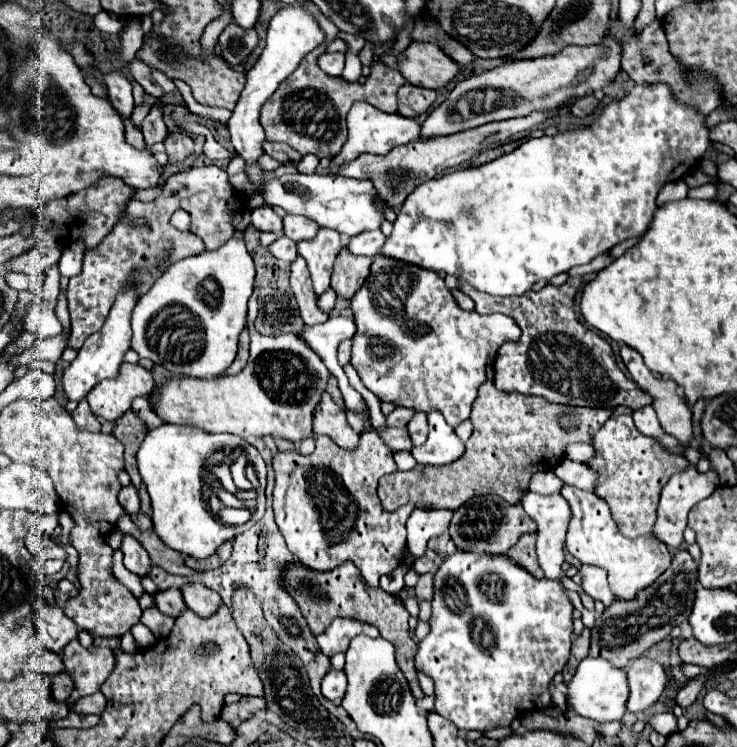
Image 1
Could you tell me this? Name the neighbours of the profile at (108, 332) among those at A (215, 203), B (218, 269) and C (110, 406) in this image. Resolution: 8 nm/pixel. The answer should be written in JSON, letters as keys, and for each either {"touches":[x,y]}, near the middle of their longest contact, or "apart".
{"A":{"touches":[105,318]},"B":{"touches":[130,323]},"C":{"touches":[104,379]}}

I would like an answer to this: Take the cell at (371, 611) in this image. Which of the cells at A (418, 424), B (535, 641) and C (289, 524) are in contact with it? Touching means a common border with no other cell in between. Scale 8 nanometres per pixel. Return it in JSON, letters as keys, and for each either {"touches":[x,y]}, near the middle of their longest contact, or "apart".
{"A":"apart","B":{"touches":[414,657]},"C":{"touches":[336,567]}}

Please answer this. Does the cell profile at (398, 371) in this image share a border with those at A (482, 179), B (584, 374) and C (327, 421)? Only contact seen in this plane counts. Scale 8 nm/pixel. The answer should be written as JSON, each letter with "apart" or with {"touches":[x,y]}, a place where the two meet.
{"A":{"touches":[408,262]},"B":{"touches":[509,317]},"C":"apart"}

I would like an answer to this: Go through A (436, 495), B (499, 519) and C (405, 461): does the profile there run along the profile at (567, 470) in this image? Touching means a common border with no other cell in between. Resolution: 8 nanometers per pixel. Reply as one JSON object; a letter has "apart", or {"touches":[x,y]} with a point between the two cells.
{"A":{"touches":[557,464]},"B":"apart","C":"apart"}

